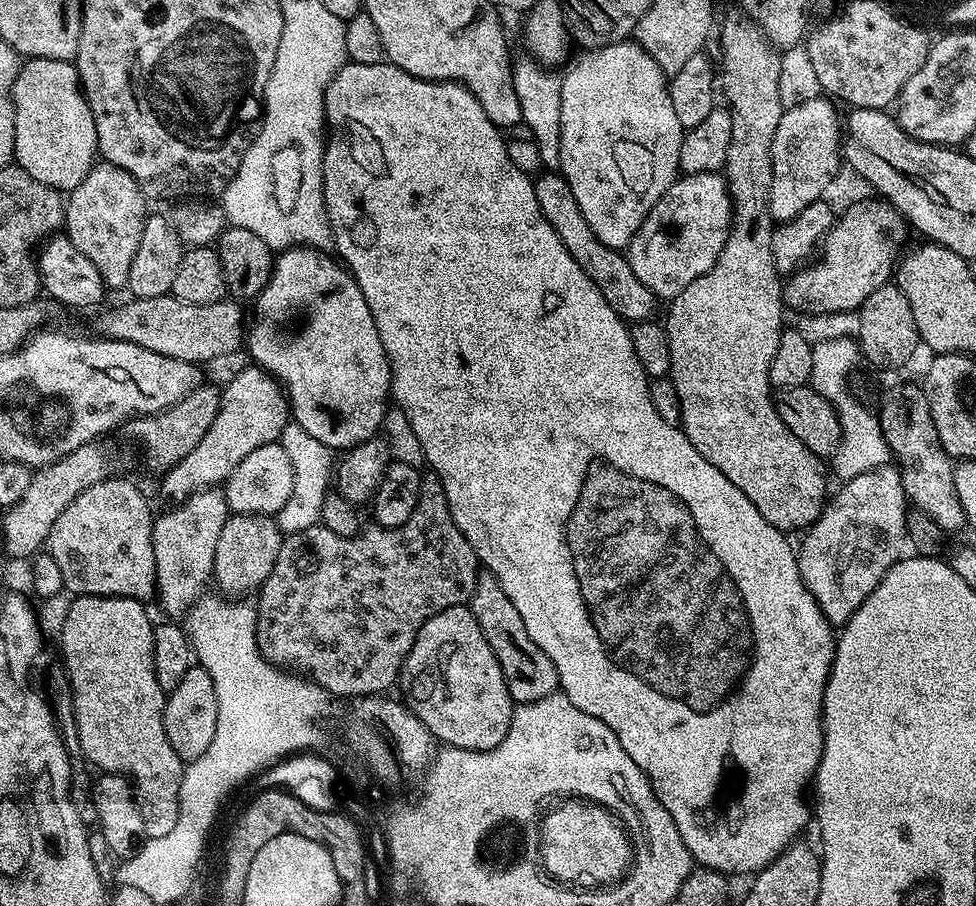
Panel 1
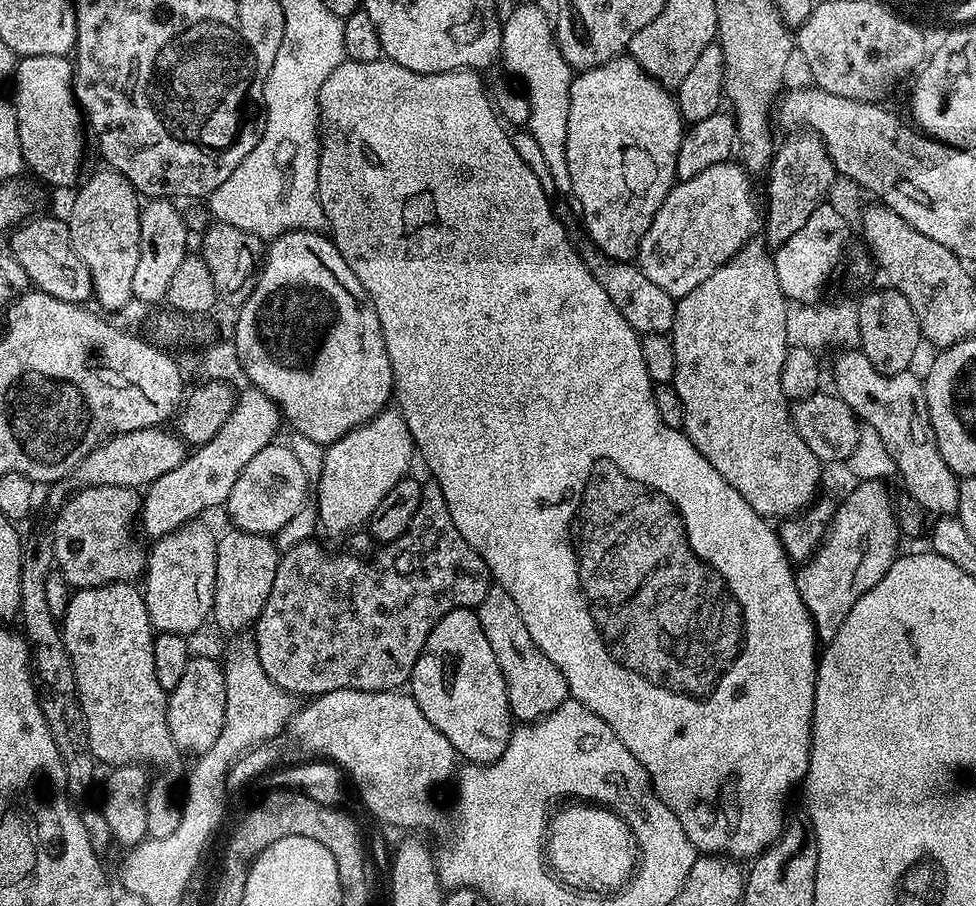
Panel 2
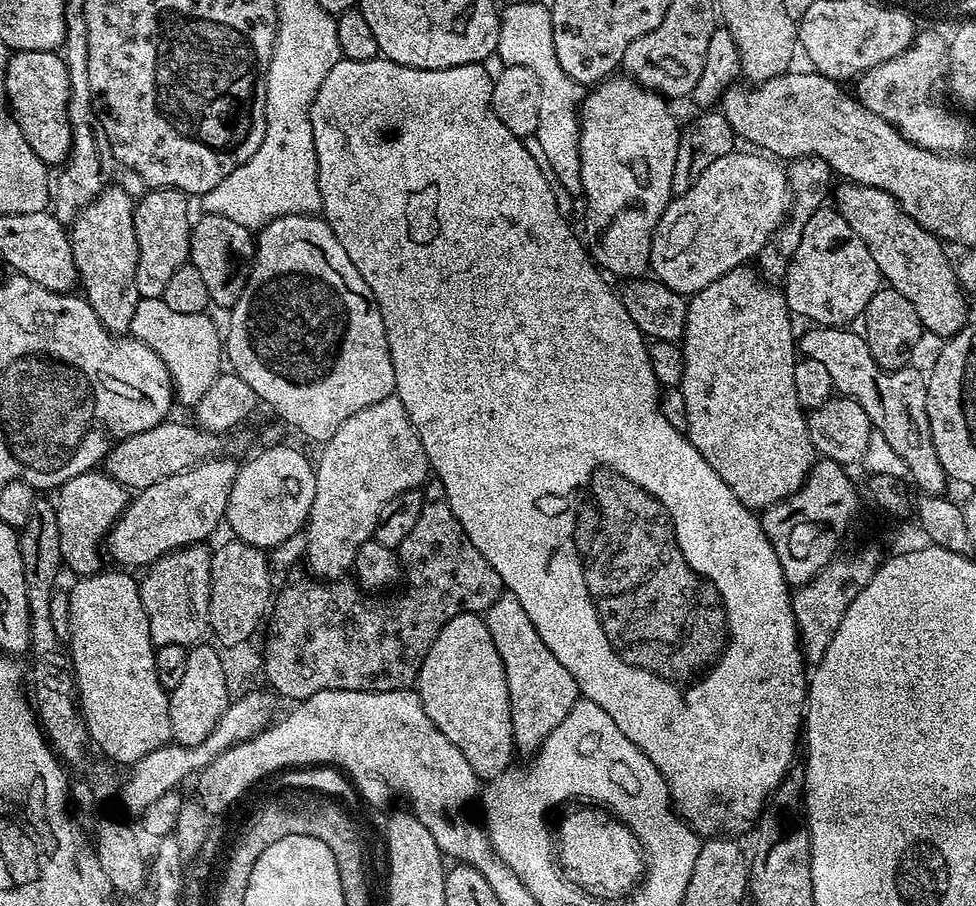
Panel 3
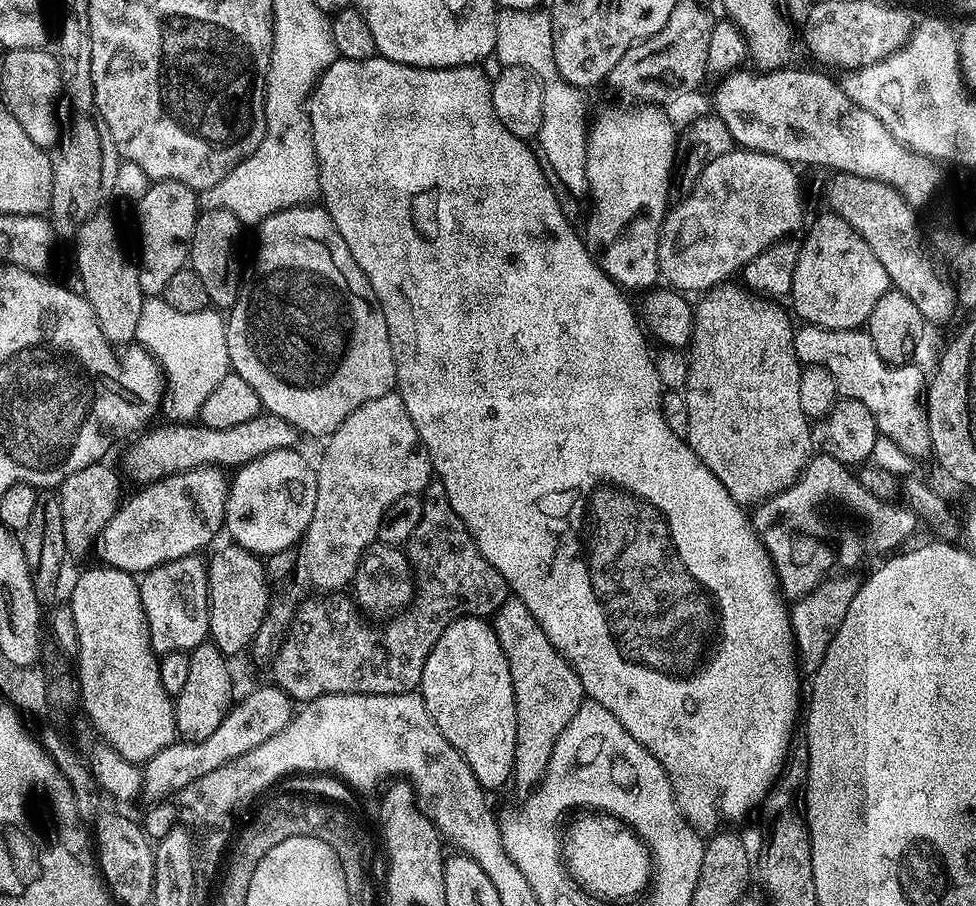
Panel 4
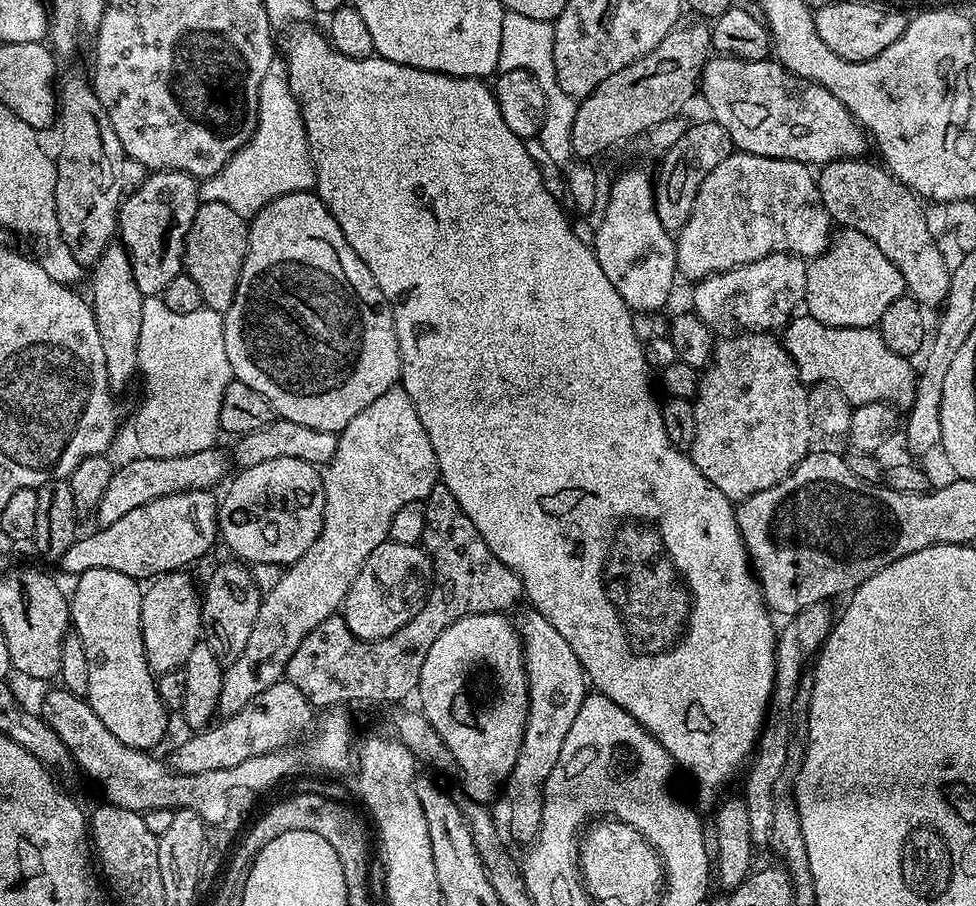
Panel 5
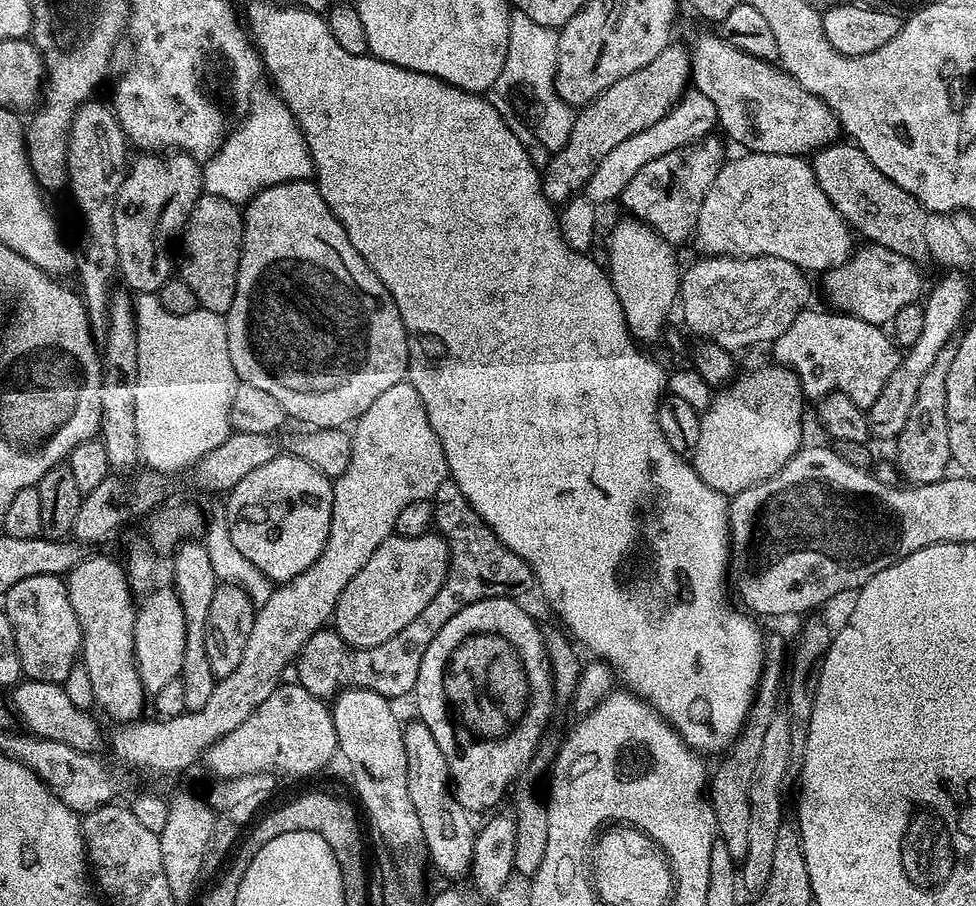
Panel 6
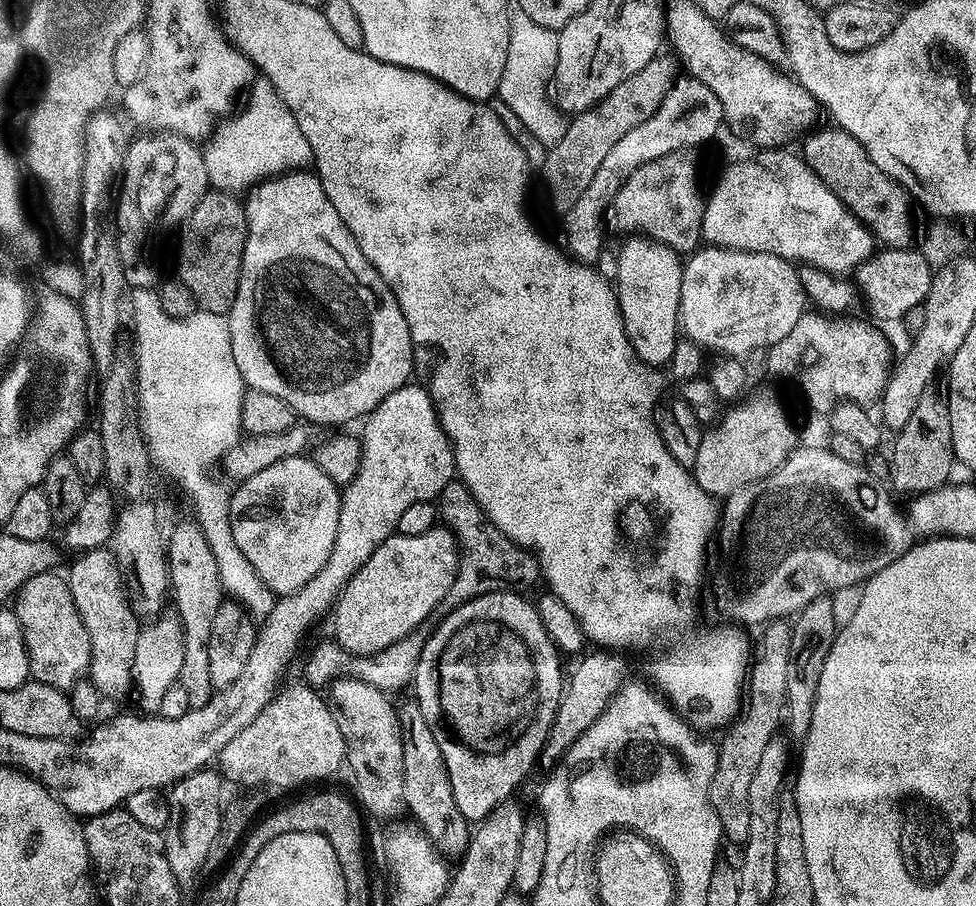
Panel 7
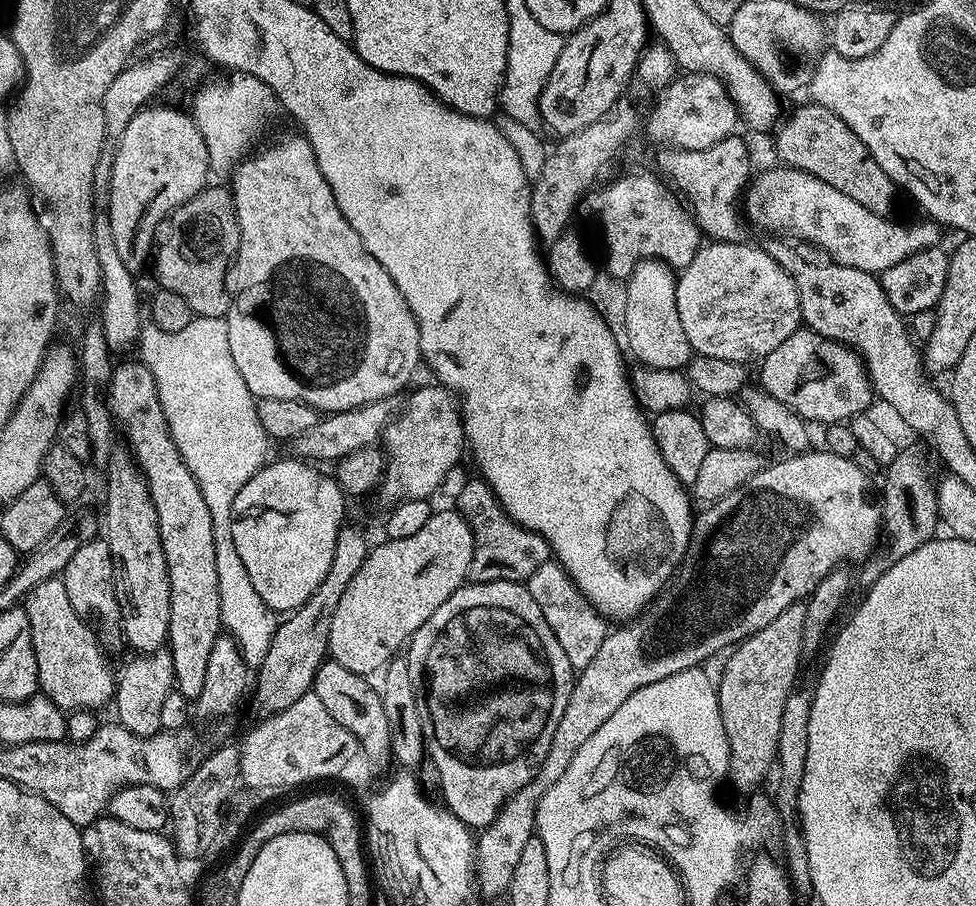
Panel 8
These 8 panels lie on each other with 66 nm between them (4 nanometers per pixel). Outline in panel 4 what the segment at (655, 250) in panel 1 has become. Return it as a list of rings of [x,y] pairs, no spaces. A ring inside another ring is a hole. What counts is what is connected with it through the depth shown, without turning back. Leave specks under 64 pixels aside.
[[[733,150],[722,154],[721,157],[716,158],[710,165],[703,168],[702,174],[696,179],[693,188],[687,191],[684,201],[680,205],[669,207],[665,217],[664,224],[660,227],[660,246],[659,246],[659,262],[660,262],[660,274],[661,277],[675,291],[681,294],[703,294],[717,286],[723,285],[727,276],[732,276],[739,273],[747,264],[752,261],[758,254],[762,254],[771,244],[779,244],[788,236],[791,232],[796,232],[800,227],[803,229],[804,224],[804,196],[800,193],[800,180],[796,177],[797,169],[791,164],[787,164],[782,158],[774,158],[770,154],[765,152],[749,152],[747,150]]]

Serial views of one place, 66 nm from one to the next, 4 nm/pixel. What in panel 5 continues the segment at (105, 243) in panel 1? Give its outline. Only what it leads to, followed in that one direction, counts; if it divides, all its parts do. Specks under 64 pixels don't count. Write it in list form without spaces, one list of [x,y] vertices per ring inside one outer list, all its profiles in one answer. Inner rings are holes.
[[[111,242],[102,250],[101,256],[90,268],[92,313],[98,322],[98,338],[102,338],[102,354],[106,357],[108,384],[113,390],[124,388],[137,375],[138,334],[142,330],[142,306],[145,296],[134,282],[134,270],[130,266],[128,251],[119,242]]]

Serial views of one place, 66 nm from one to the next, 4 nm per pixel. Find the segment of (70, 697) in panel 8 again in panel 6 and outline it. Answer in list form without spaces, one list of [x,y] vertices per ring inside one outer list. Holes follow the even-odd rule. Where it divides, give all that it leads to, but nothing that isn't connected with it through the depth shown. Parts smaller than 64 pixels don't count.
[[[50,574],[22,578],[22,582],[14,582],[3,596],[2,610],[10,618],[16,635],[21,673],[29,680],[63,685],[81,659],[84,647],[78,614],[74,614],[74,606],[70,606],[67,583]]]

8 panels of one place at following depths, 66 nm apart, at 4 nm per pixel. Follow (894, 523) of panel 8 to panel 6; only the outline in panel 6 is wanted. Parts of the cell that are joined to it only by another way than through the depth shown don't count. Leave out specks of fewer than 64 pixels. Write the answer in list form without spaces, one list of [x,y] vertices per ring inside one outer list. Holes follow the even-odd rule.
[[[955,347],[943,348],[934,358],[934,366],[926,370],[926,378],[918,384],[918,394],[914,394],[914,406],[910,406],[910,418],[902,426],[900,435],[894,441],[896,456],[894,463],[899,475],[909,485],[936,484],[945,479],[944,472],[953,463],[950,450],[950,426],[946,418],[946,374],[950,374],[950,362],[954,362]]]

